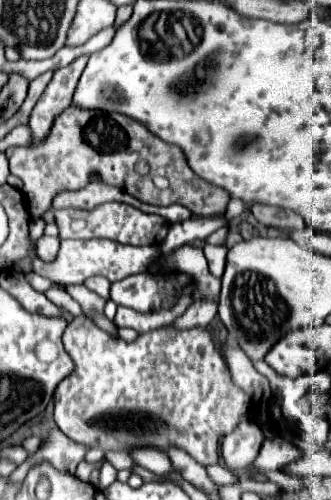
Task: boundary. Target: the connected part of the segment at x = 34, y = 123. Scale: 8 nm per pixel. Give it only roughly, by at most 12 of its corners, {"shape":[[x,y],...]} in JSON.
{"shape":[[86,57],[58,69],[28,121],[38,145],[72,103]]}

